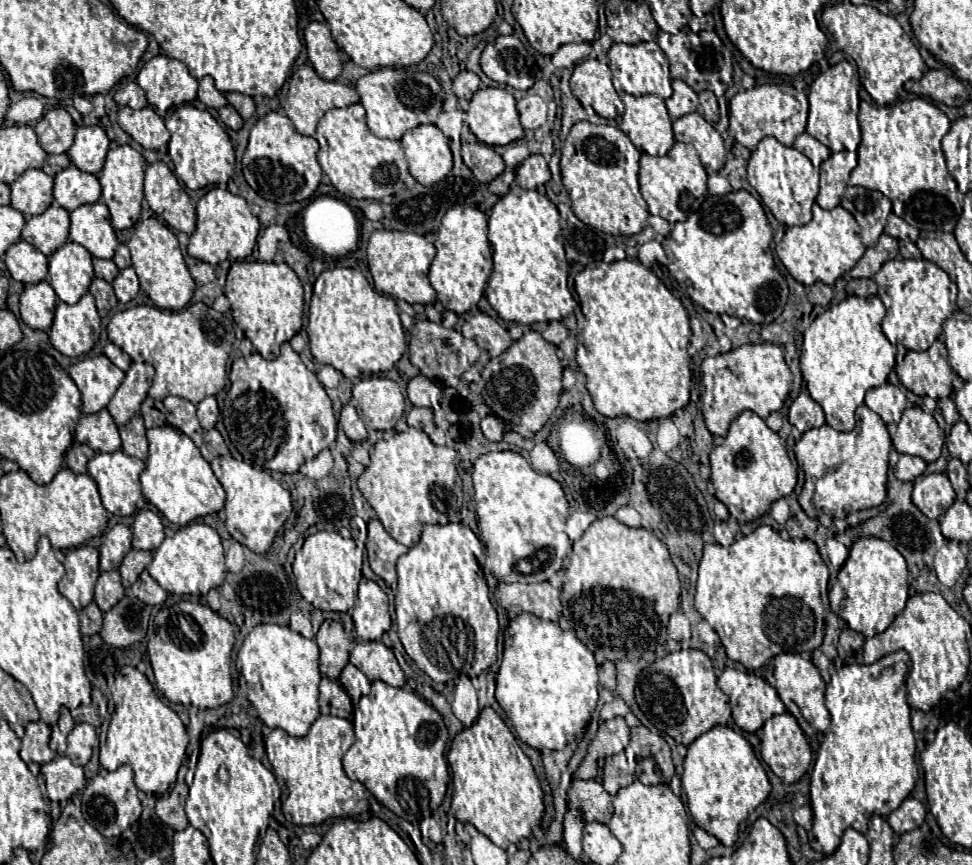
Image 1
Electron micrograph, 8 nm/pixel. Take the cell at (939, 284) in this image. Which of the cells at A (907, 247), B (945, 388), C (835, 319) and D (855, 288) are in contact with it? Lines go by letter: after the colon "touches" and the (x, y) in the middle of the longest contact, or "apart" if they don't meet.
A: touches (910, 258)
B: touches (927, 349)
C: touches (882, 303)
D: touches (875, 284)

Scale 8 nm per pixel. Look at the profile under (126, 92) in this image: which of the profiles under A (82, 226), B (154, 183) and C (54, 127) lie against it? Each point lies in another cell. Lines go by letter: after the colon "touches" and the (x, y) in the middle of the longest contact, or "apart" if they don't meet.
A: apart
B: apart
C: apart

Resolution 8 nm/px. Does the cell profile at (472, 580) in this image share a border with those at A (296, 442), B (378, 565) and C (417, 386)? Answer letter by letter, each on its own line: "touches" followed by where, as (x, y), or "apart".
A: apart
B: touches (399, 557)
C: apart

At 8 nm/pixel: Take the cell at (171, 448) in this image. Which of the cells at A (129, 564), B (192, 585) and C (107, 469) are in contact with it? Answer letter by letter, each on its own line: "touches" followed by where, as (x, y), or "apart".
A: apart
B: touches (190, 522)
C: touches (139, 479)

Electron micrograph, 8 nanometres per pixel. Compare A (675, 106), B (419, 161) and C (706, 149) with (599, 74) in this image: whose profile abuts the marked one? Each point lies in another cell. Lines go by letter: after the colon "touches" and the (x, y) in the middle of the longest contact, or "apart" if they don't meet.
A: apart
B: apart
C: apart

